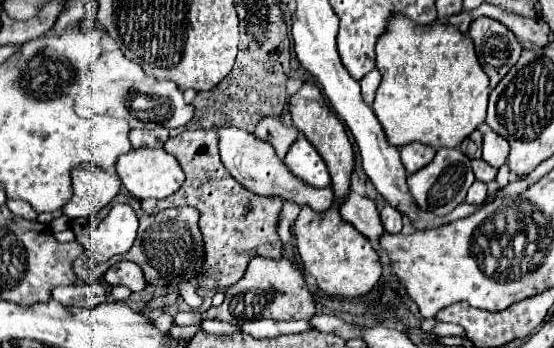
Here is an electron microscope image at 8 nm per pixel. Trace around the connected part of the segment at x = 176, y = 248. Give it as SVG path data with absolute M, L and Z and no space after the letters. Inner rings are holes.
M117 194L111 202L113 204L125 202L125 204L133 206L133 210L139 216L139 232L137 232L135 244L125 254L113 256L105 264L97 266L91 272L93 278L103 278L107 268L117 264L119 260L131 260L137 266L141 266L141 270L145 274L145 280L151 286L157 286L157 288L177 286L179 282L193 280L193 278L197 278L201 274L203 262L205 262L205 242L203 242L203 234L199 230L199 212L197 212L197 208L183 206L183 208L169 208L169 210L163 210L159 214L145 214L141 210L141 202L135 196Z

